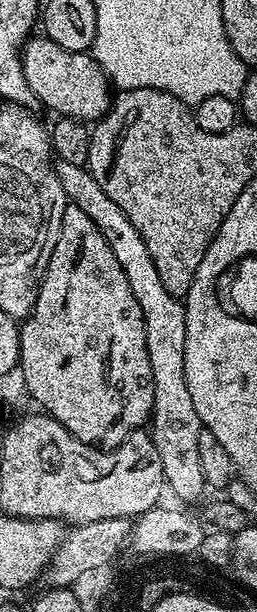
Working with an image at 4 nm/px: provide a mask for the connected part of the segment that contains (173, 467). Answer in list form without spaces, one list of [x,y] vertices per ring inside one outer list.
[[[55,160],[54,170],[60,179],[60,187],[64,187],[64,195],[69,204],[80,207],[92,223],[104,235],[104,243],[112,247],[112,255],[116,255],[116,263],[120,263],[120,271],[128,279],[128,287],[132,287],[132,295],[136,295],[136,303],[140,303],[140,311],[144,319],[148,359],[152,367],[152,383],[154,384],[154,412],[150,414],[148,432],[154,438],[154,450],[160,455],[162,480],[165,488],[170,489],[182,501],[194,501],[208,486],[204,479],[204,471],[200,471],[200,435],[204,432],[200,415],[196,415],[196,406],[192,403],[192,395],[188,395],[188,383],[184,383],[184,319],[186,306],[177,297],[173,297],[160,283],[160,275],[156,272],[156,263],[152,263],[152,255],[148,255],[148,247],[144,247],[144,239],[140,233],[104,195],[104,187],[96,183],[86,165],[64,163]]]

